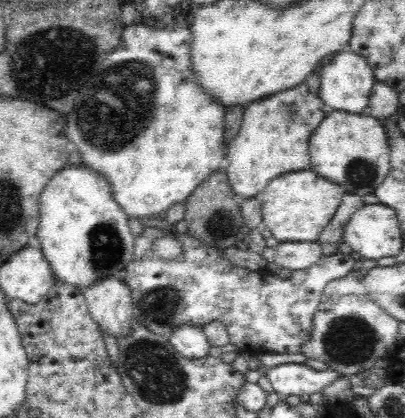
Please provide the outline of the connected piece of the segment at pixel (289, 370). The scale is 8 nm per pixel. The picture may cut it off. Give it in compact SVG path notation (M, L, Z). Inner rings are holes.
M285 363L268 367L263 373L273 385L278 395L288 397L291 394L315 394L322 392L339 375L334 370L315 370L303 363Z

